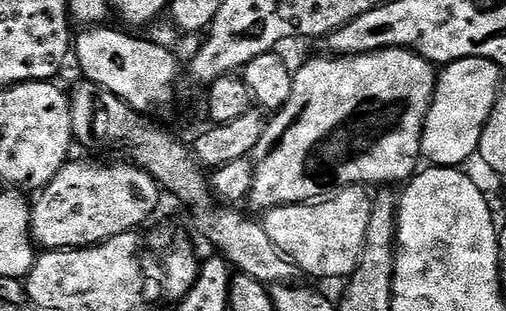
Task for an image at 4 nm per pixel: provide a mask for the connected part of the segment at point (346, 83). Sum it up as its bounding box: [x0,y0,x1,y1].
[247,47,437,209]

